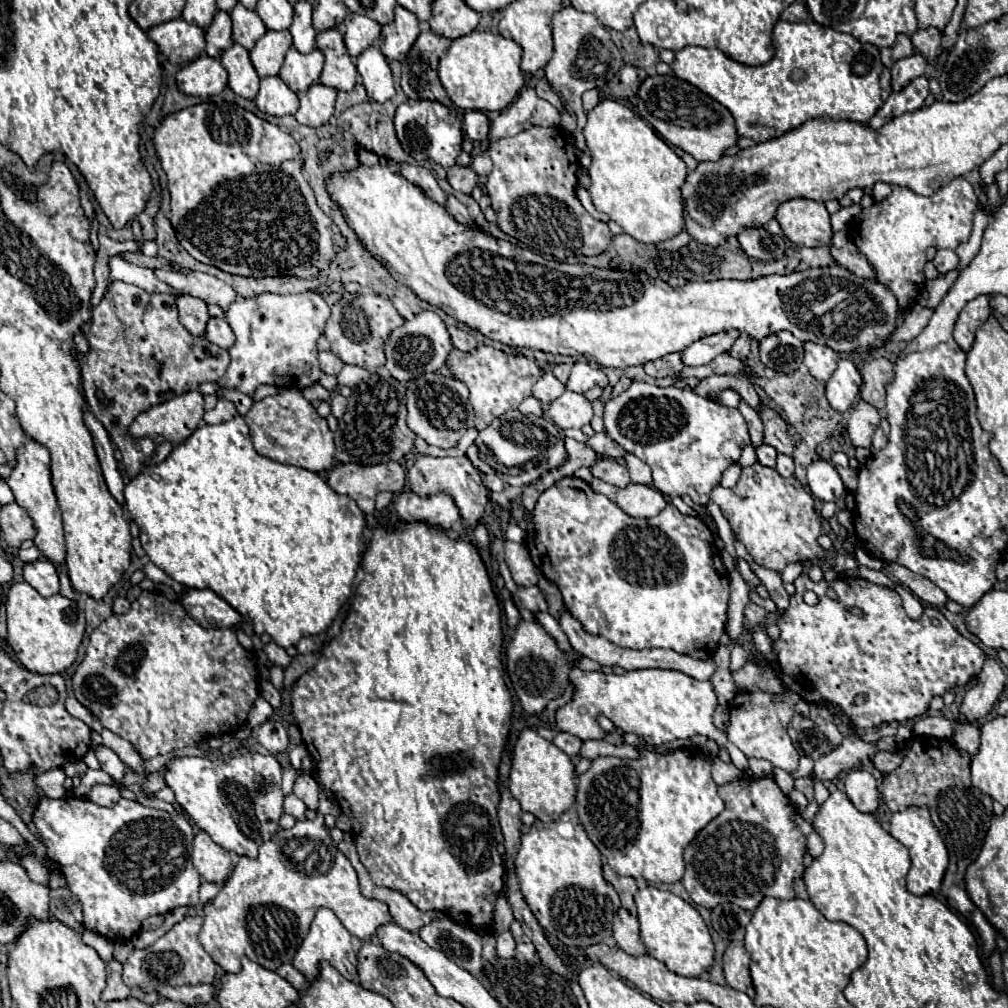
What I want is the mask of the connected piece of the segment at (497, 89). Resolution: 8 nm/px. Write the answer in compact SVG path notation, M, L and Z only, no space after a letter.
M471 31L451 41L447 53L439 61L439 79L457 107L465 111L503 111L525 85L519 65L521 47L517 43L489 31Z

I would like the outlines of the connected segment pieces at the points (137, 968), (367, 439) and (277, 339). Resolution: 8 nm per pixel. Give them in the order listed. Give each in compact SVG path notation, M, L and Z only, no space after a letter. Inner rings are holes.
M191 915L183 921L175 923L163 937L159 937L151 947L143 951L133 951L133 955L123 965L123 981L129 987L141 989L141 991L155 991L157 985L199 985L199 983L213 983L215 981L215 963L205 953L205 949L199 943L197 933L201 931L203 917Z
M375 375L359 383L349 397L347 413L343 415L343 427L335 431L335 459L339 463L355 463L355 465L377 465L387 461L401 461L407 453L413 451L415 435L405 425L407 407L405 407L405 385L393 379L391 375L377 377Z
M307 291L299 295L263 293L253 299L233 301L225 313L237 341L229 349L231 365L219 379L219 387L237 389L253 395L259 385L279 385L287 389L305 389L323 375L317 361L317 339L331 315L329 305L319 293Z

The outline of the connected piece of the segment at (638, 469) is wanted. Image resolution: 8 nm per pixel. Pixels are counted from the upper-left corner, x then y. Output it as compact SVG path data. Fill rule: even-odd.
M627 455L625 457L629 473L631 473L631 481L633 483L643 483L643 485L651 485L651 469L647 463L643 463L641 459L637 459L635 455Z

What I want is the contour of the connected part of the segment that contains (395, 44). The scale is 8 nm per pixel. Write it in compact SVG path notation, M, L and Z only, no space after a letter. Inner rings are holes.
M397 5L393 23L383 27L379 51L385 55L387 61L401 59L407 55L407 51L415 43L419 31L421 31L419 19L411 11L405 11L405 7Z

